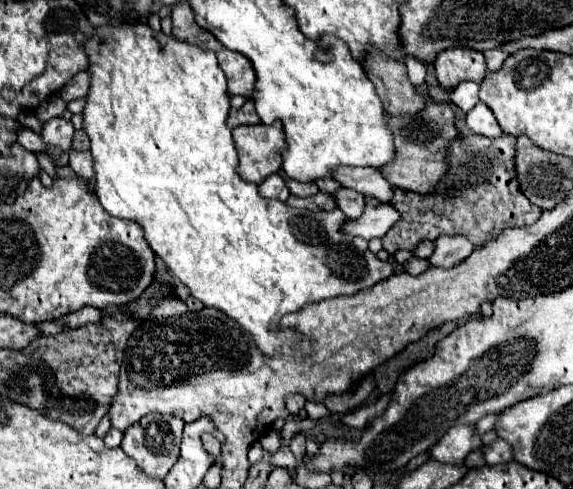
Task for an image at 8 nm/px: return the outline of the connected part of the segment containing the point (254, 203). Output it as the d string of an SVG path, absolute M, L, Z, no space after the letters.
M147 23L143 25L121 25L121 27L111 27L103 25L97 27L91 37L83 37L79 33L79 45L85 49L89 57L87 71L91 75L91 85L89 93L85 97L85 109L83 109L83 129L89 135L91 141L91 157L93 157L93 169L95 169L95 193L99 197L99 203L107 213L119 219L131 219L139 223L145 229L145 239L151 245L151 249L167 263L167 267L179 277L183 285L191 291L195 299L199 299L205 307L215 307L223 311L225 315L233 317L243 329L247 329L261 351L273 353L275 349L281 349L283 353L311 353L311 343L303 339L299 333L293 329L283 329L275 331L279 319L287 313L293 313L305 303L315 303L323 301L329 297L339 297L339 295L353 295L361 289L367 289L387 277L393 275L393 267L385 261L379 261L369 249L367 241L361 237L349 237L341 233L341 225L345 215L339 209L333 211L307 211L307 209L291 209L283 201L277 199L263 199L257 193L255 183L247 183L237 175L237 151L235 143L231 137L231 129L227 127L227 115L231 109L229 95L227 95L227 79L225 73L217 65L217 57L211 51L203 51L197 45L191 45L187 41L181 41L173 35L165 35L163 31L153 31Z

